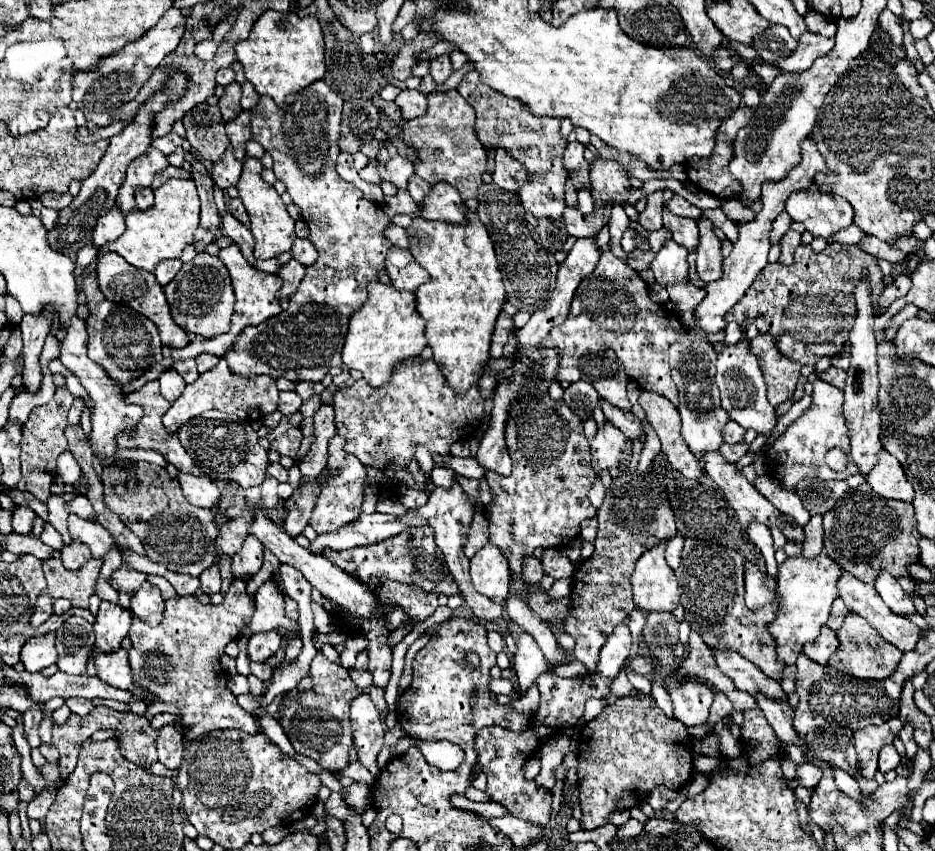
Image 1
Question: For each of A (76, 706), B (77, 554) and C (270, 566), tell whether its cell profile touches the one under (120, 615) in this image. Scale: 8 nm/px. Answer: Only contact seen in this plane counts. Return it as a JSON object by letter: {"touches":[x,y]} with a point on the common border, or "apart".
{"A":"apart","B":"apart","C":"apart"}

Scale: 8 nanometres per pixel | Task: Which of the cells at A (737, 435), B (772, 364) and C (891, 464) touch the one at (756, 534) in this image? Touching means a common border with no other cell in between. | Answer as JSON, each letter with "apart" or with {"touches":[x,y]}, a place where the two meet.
{"A":"apart","B":"apart","C":"apart"}

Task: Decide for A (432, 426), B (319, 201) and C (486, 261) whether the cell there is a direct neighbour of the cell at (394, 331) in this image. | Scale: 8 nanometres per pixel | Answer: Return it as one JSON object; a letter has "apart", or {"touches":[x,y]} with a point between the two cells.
{"A":{"touches":[391,373]},"B":{"touches":[351,315]},"C":{"touches":[421,318]}}

